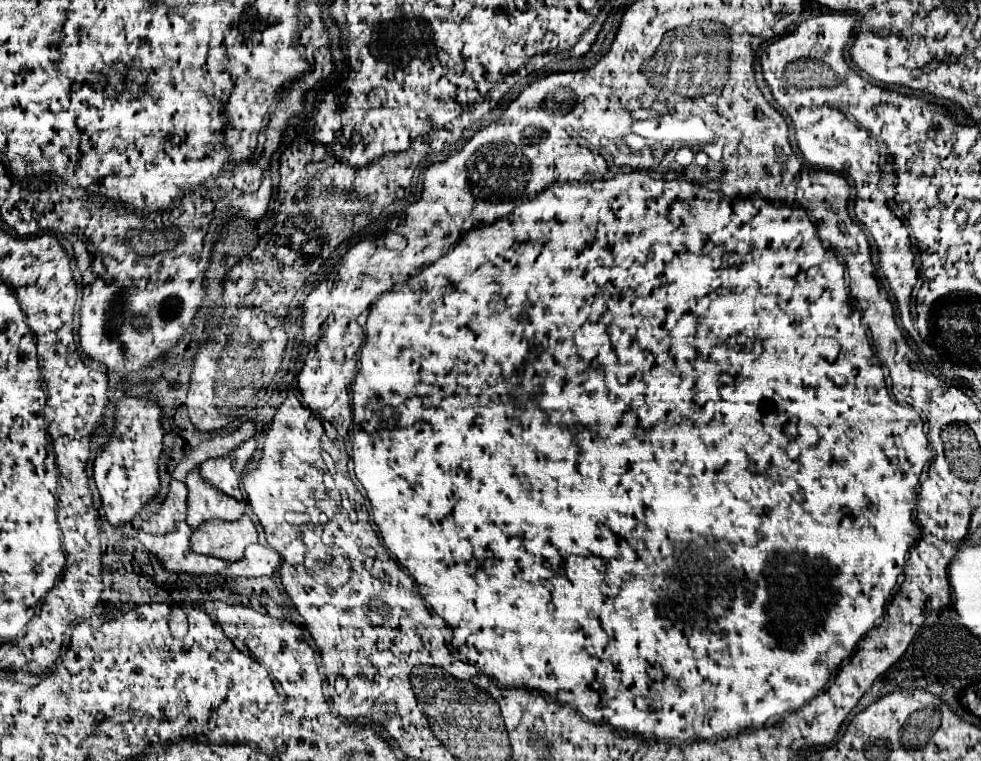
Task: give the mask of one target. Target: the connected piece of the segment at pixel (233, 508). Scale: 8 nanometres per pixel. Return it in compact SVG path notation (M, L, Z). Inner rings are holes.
M199 470L187 476L187 524L197 530L207 520L239 520L247 512L247 502L239 502L231 496L223 496L211 484L201 482Z

